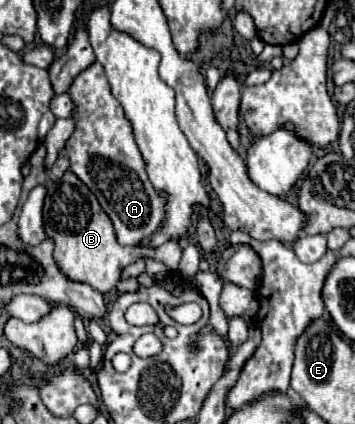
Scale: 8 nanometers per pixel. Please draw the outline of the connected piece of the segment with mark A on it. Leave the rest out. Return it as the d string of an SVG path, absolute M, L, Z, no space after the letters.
M93 62L89 68L85 68L73 80L69 96L75 104L71 116L75 120L75 132L65 142L71 172L97 196L101 208L115 226L117 242L137 246L161 224L165 214L165 210L161 210L161 202L165 202L165 198L153 190L145 174L145 162L135 144L129 120L109 90L103 66Z

